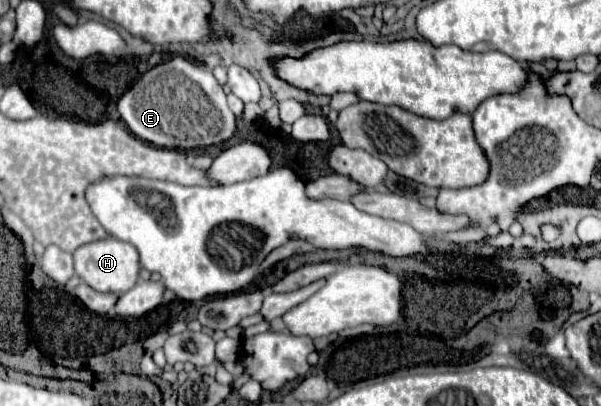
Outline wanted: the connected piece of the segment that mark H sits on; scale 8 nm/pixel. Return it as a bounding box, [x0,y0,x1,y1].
[73,237,141,295]

